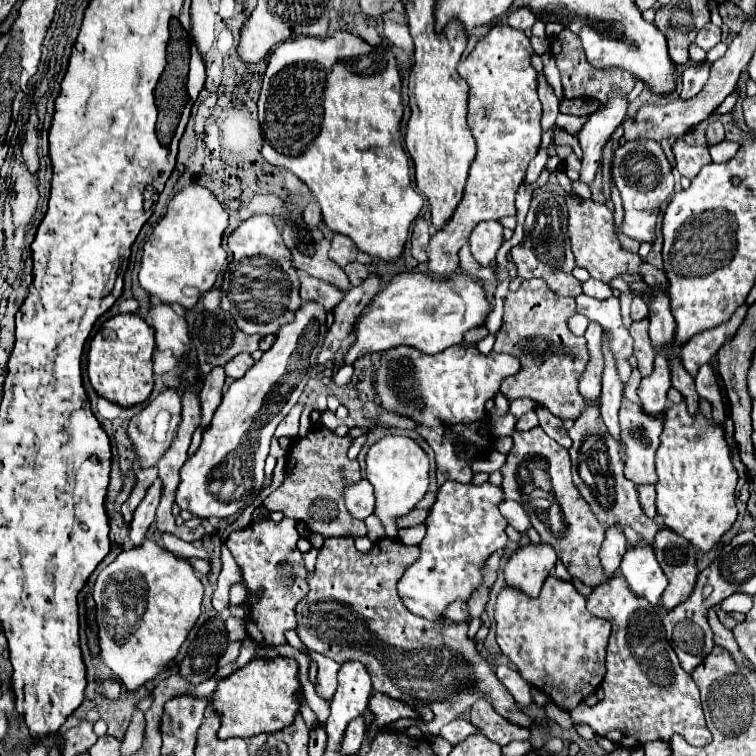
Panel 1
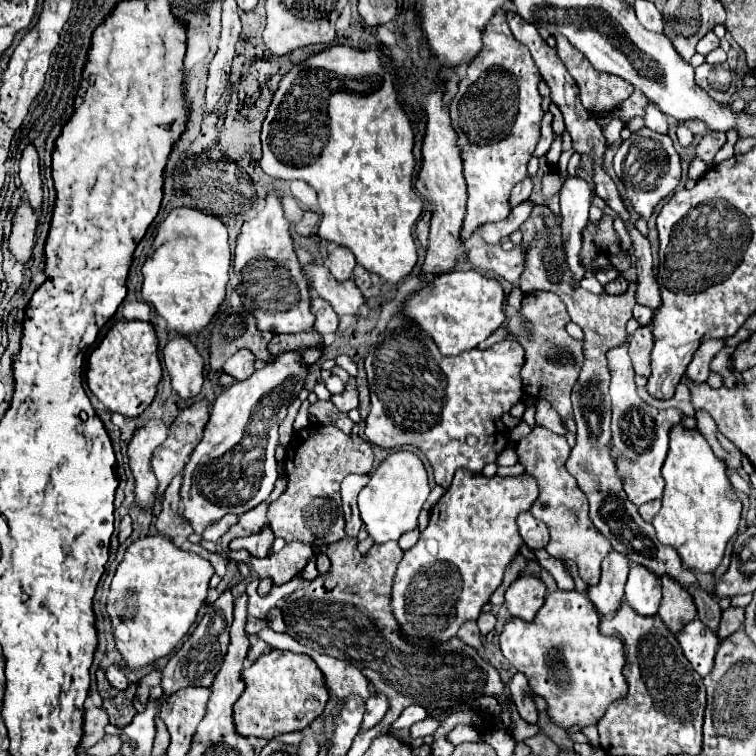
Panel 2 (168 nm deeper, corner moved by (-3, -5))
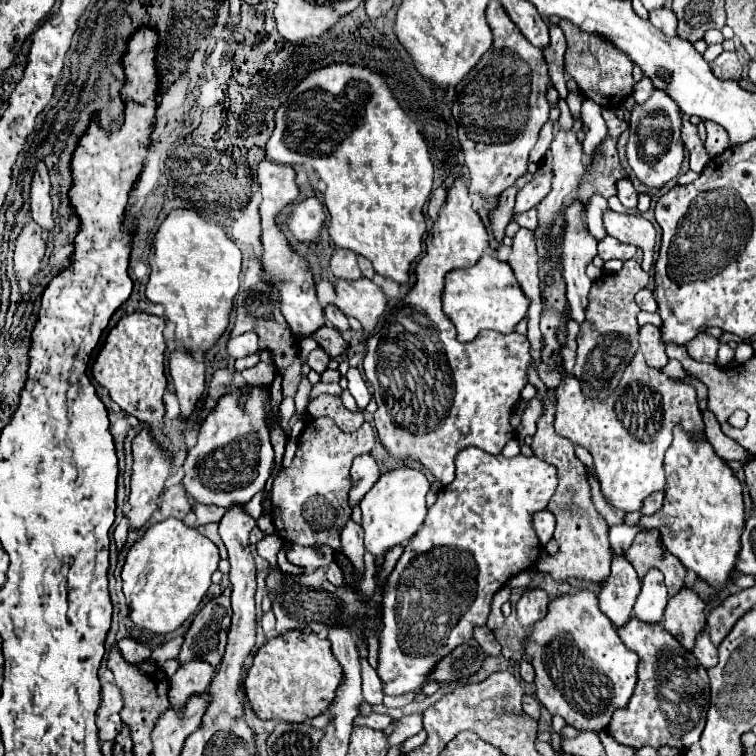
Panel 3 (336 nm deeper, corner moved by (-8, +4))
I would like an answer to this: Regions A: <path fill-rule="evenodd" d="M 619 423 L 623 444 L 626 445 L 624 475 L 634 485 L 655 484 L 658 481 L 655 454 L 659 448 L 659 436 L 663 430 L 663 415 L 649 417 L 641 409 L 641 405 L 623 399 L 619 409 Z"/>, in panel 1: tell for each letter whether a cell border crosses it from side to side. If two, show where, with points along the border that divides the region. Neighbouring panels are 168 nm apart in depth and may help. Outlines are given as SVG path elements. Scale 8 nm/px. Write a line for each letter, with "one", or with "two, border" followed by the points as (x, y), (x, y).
A: one

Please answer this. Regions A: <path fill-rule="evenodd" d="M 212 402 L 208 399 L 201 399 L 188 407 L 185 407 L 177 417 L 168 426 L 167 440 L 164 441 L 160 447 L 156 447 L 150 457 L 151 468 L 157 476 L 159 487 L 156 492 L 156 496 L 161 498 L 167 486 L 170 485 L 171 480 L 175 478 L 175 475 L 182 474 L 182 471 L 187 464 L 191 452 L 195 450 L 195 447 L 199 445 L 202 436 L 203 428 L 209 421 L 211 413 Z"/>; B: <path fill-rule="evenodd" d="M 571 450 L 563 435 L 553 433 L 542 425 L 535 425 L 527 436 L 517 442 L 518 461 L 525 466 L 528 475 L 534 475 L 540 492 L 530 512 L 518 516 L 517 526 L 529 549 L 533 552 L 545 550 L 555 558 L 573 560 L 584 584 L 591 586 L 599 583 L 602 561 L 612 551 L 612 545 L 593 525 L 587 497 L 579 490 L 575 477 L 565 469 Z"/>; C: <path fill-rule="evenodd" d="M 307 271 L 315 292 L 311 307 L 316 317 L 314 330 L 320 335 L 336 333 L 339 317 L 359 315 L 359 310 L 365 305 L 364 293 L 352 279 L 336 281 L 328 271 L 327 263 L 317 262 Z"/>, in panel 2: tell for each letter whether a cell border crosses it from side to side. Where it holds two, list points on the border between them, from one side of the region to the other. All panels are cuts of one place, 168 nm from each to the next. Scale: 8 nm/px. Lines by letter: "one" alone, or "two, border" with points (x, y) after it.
A: one
B: two, border (530, 511), (536, 518), (548, 526), (549, 539), (543, 547), (544, 549)
C: two, border (314, 294), (320, 296), (339, 316)

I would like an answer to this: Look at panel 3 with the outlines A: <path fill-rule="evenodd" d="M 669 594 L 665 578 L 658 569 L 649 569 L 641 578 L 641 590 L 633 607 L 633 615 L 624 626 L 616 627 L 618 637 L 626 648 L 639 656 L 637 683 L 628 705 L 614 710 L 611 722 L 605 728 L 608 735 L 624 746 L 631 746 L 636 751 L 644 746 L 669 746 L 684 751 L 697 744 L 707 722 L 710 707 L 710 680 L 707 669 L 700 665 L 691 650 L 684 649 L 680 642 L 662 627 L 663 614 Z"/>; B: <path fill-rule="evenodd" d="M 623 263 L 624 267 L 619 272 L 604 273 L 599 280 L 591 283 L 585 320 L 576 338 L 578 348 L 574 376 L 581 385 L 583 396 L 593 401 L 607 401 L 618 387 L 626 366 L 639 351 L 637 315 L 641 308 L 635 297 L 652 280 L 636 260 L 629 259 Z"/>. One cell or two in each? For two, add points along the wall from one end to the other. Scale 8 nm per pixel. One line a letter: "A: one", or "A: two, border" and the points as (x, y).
A: two, border (633, 615), (649, 623), (660, 623)
B: one

